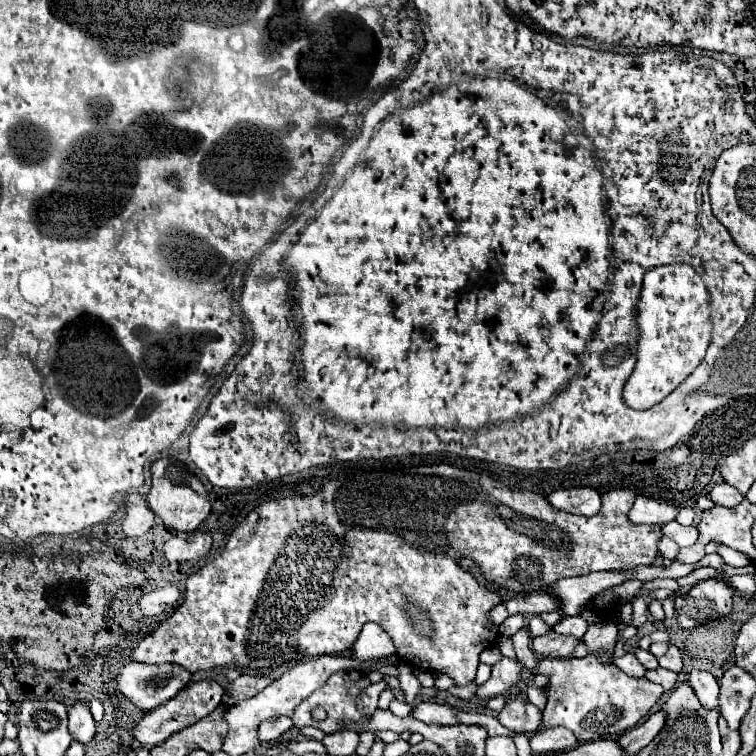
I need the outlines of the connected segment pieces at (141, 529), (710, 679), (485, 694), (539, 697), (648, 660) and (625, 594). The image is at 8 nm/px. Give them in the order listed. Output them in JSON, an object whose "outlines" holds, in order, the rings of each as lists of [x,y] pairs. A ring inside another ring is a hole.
{"outlines":[[[[141,494],[125,496],[125,518],[121,520],[121,530],[127,536],[143,536],[155,524],[155,514],[149,510]]],[[[693,668],[689,672],[689,684],[693,686],[699,702],[705,706],[705,708],[717,708],[717,694],[719,694],[719,684],[715,680],[713,674],[705,672],[705,670],[697,670]]],[[[501,658],[491,672],[491,678],[485,682],[485,686],[477,688],[479,698],[493,698],[501,694],[509,694],[511,688],[519,686],[521,672],[525,666],[517,658]]],[[[529,688],[527,698],[531,704],[535,704],[539,710],[545,708],[545,690],[543,688]]],[[[635,650],[633,654],[635,654],[635,658],[637,658],[645,668],[657,668],[657,666],[659,666],[659,664],[657,664],[657,658],[655,658],[651,652],[647,652],[647,650]]],[[[628,580],[615,586],[613,590],[615,590],[615,594],[617,594],[618,597],[631,600],[634,596],[637,595],[642,585],[643,582],[639,580]]]]}

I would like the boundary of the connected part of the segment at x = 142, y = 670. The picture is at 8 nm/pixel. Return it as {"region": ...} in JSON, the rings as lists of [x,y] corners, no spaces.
{"region":[[[127,664],[119,678],[119,690],[141,710],[151,712],[153,708],[165,704],[189,682],[191,674],[177,664]]]}

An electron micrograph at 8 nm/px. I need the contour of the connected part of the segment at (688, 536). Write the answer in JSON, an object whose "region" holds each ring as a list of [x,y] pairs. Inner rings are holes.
{"region":[[[675,520],[673,522],[667,522],[661,526],[661,532],[663,536],[669,536],[671,540],[675,540],[679,546],[691,546],[695,540],[697,540],[697,528],[695,526],[681,526],[677,524]]]}

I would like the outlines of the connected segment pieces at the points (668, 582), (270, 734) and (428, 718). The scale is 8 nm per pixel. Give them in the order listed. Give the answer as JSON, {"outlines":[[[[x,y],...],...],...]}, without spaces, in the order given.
{"outlines":[[[[655,579],[653,581],[645,582],[645,586],[641,588],[639,596],[641,596],[641,594],[645,594],[645,592],[649,592],[649,590],[653,590],[653,588],[670,588],[673,591],[678,591],[680,587],[681,586],[675,579]]],[[[279,716],[279,718],[273,718],[273,720],[267,720],[259,726],[259,738],[263,742],[271,742],[275,738],[279,738],[283,732],[287,732],[289,728],[293,726],[291,718],[287,716]]],[[[423,702],[413,708],[413,716],[425,724],[435,724],[435,726],[453,726],[459,724],[459,718],[453,708],[437,702]]]]}

